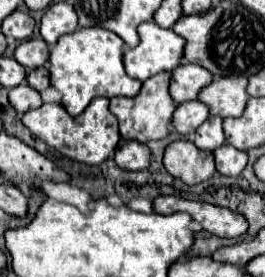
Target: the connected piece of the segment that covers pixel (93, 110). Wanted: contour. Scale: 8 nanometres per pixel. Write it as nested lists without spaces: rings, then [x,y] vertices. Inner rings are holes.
[[[95,97],[87,105],[87,109],[77,117],[71,117],[61,103],[43,103],[41,107],[27,111],[21,117],[21,121],[35,137],[43,139],[49,147],[53,147],[55,151],[59,151],[61,155],[65,155],[73,161],[81,161],[87,165],[103,163],[109,155],[115,153],[115,147],[121,139],[119,129],[117,129],[117,119],[109,111],[107,97]]]

